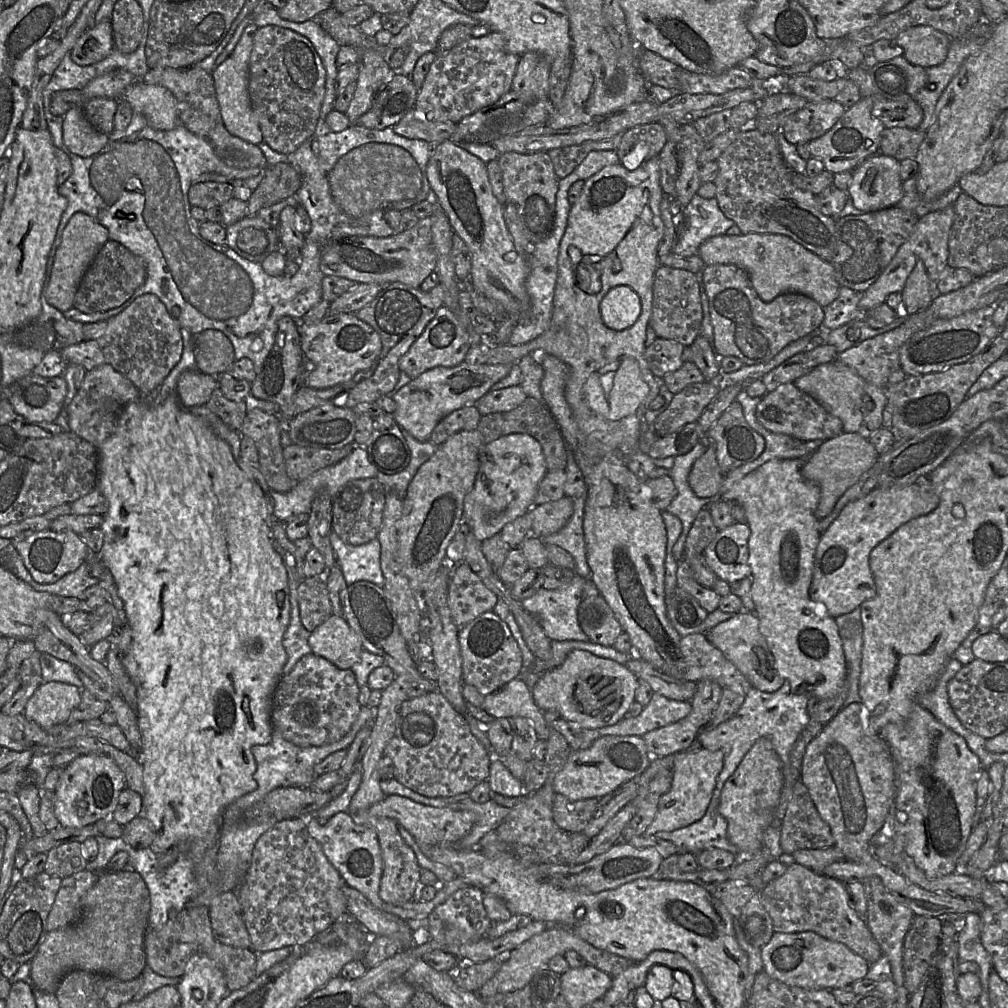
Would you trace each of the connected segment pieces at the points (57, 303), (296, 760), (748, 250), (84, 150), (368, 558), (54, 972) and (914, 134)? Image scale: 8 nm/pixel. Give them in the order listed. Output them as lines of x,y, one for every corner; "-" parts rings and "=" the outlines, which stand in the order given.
84,212
72,215
63,230
50,272
46,291
46,300
50,305
62,313
73,307
74,297
84,274
108,239
110,238
107,228
91,216
=
369,706
361,707
357,720
352,725
350,731
339,741
318,747
299,747
284,738
278,733
273,732
272,740
265,745
254,745
251,752
255,757
257,768
254,773
254,779
258,786
257,788
231,803
224,812
228,809
250,810
257,803
262,801
264,797
274,789
281,787
297,787
309,788
311,783
316,779
314,776
314,767
327,756
332,753
348,749
354,741
357,733
365,726
372,726
376,718
376,708
=
750,233
713,236
700,245
698,255
705,265
733,264
745,270
756,293
765,302
784,293
799,293
825,308
838,297
840,284
832,264
785,235
=
72,106
63,117
63,144
70,154
90,157
98,153
108,142
109,135
95,129
87,120
82,106
=
331,531
330,542
347,585
357,581
369,581
382,587
385,579
380,564
381,545
377,538
353,546
344,543
=
106,868
101,871
95,884
82,898
81,910
78,922
48,932
30,961
30,977
39,990
54,994
61,978
71,970
84,970
129,981
139,977
147,966
144,937
148,928
151,902
147,885
139,873
130,868
=
885,128
881,133
879,152
894,157
898,161
912,158
917,155
920,144
926,132
910,128

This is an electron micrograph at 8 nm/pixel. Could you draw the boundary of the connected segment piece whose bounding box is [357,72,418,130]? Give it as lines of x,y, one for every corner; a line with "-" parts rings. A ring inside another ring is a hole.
396,72
379,89
370,110
359,118
357,124
376,130
393,127
414,109
417,95
418,89
411,77

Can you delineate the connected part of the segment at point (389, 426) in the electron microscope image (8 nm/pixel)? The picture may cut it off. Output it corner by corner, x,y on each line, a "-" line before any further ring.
382,413
373,418
373,432
365,447
369,461
379,472
392,475
403,471
411,453
402,434
402,428
393,415

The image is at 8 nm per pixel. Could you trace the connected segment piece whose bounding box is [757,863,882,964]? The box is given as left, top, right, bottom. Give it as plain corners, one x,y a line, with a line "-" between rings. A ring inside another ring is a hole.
797,863
785,864
785,873
764,885
758,893
760,902
772,921
773,932
800,933
811,931
819,936
845,944
869,964
882,955
865,919
849,904
845,883
818,874

